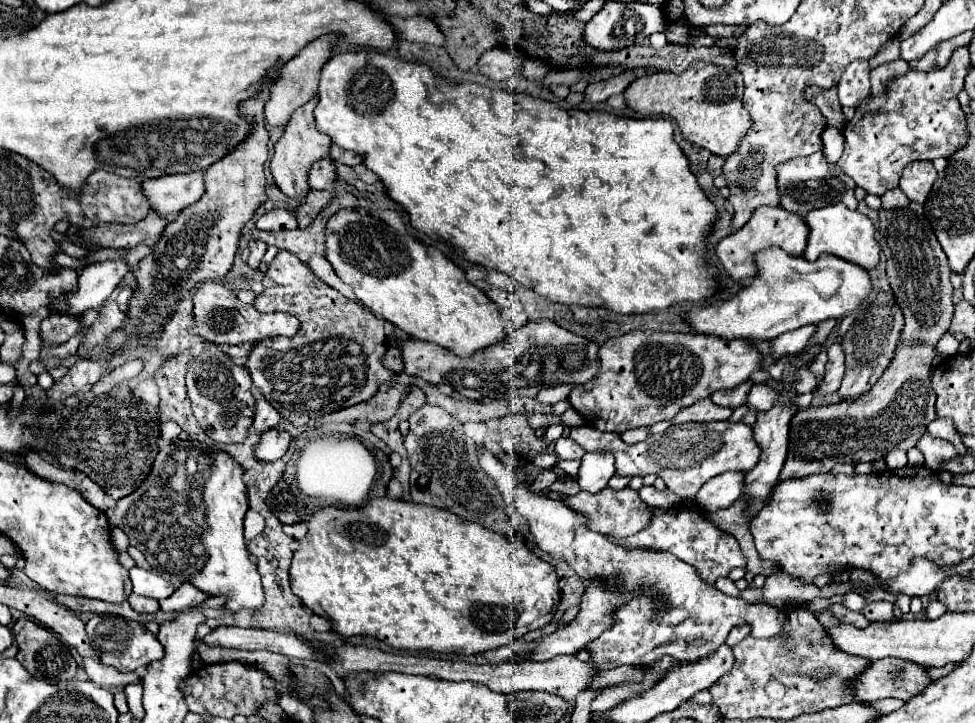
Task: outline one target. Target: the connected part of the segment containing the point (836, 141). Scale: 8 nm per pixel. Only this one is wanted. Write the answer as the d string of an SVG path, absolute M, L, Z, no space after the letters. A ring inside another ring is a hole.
M827 127L823 131L823 155L827 163L835 165L843 153L843 135L835 127Z

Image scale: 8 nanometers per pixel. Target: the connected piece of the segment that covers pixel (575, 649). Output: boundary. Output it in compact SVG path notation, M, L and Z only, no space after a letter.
M591 581L585 589L585 595L581 599L581 607L579 607L579 613L573 621L569 621L561 631L555 631L553 635L547 635L547 637L541 637L537 639L537 647L531 651L531 661L547 661L547 659L553 659L555 655L575 655L579 653L581 649L585 649L585 645L593 639L597 639L605 629L609 629L609 625L613 623L611 621L611 613L615 607L619 607L625 599L619 599L617 593L611 593L609 589L605 589L601 583L597 581Z

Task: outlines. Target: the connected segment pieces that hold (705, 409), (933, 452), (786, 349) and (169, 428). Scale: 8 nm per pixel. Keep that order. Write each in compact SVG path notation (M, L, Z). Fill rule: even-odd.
M701 399L693 403L693 407L685 407L685 411L677 413L673 423L685 423L685 421L725 421L729 419L733 409L725 409L715 405L711 399Z
M925 433L919 443L917 443L917 449L925 455L925 465L933 471L939 471L943 463L951 461L957 457L955 449L953 449L953 443L945 441L945 439L935 439L931 437L929 433Z
M809 325L809 327L797 329L797 331L789 331L785 335L779 335L771 345L773 355L781 357L781 355L787 355L787 353L797 353L797 351L805 349L809 339L815 335L815 331L817 331L817 327Z
M167 419L162 422L160 425L160 438L162 440L171 441L178 437L178 435L182 432L181 427L177 425L177 423L173 423L171 419Z

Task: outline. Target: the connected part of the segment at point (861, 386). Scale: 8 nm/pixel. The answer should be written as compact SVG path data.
M879 293L877 299L863 313L857 315L855 323L851 325L851 329L847 331L847 335L841 341L841 345L845 349L845 357L847 357L845 377L837 391L837 395L841 399L855 399L855 397L871 391L871 387L885 373L885 369L889 367L889 363L895 355L895 347L897 347L901 329L903 329L903 313L901 313L899 305L895 303L893 293Z

